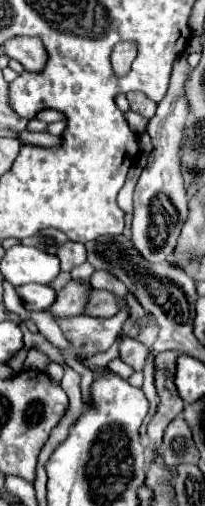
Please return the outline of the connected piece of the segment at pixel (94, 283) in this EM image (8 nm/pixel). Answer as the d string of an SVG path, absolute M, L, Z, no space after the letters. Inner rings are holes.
M95 271L90 284L94 289L111 291L118 299L126 301L127 287L109 271Z

